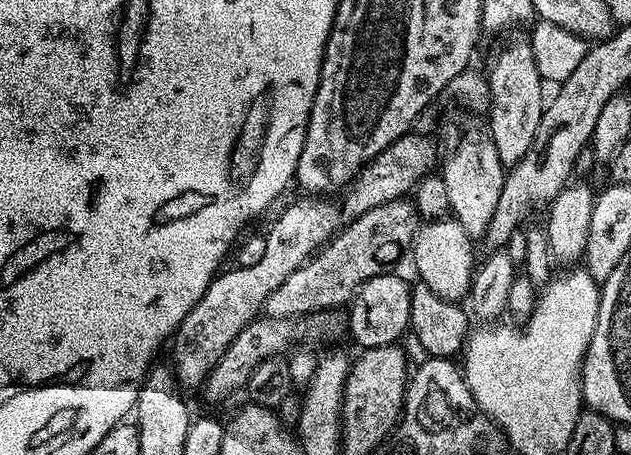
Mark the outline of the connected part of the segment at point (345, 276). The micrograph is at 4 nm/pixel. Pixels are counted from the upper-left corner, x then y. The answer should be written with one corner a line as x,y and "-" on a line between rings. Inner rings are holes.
409,198
368,209
368,213
347,223
321,251
311,255
296,273
288,273
288,277
268,293
265,314
272,319
297,320
320,311
345,308
355,291
372,281
372,277
380,277
397,268
394,266
401,261
402,254
413,248
419,226
418,210

